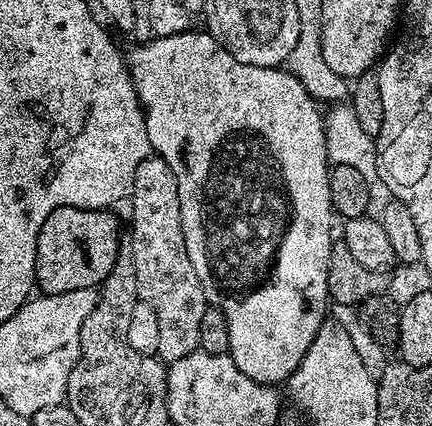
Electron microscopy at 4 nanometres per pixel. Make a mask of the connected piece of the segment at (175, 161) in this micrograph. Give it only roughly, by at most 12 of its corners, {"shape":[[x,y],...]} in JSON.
{"shape":[[206,29],[126,52],[231,360],[328,318],[320,104]]}

